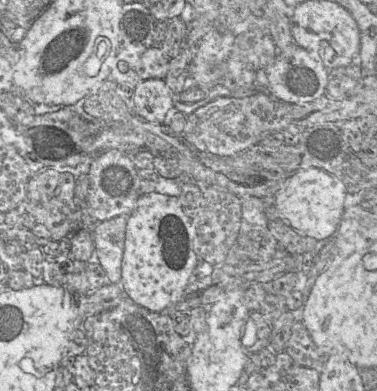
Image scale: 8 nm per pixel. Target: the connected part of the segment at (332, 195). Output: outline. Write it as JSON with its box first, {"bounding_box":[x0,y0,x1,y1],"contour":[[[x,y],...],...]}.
{"bounding_box":[274,167,347,240],"contour":[[[309,167],[293,173],[274,197],[274,206],[282,218],[300,235],[322,240],[335,234],[344,212],[347,190],[335,175]]]}

